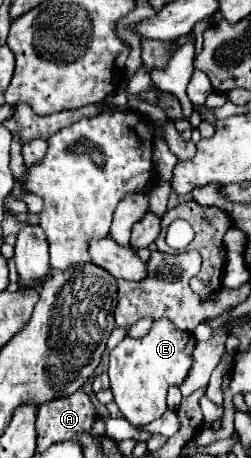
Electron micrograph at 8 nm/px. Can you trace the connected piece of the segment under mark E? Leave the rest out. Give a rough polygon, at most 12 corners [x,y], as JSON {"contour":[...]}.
{"contour":[[167,318],[109,352],[111,392],[145,426],[193,368],[193,332]]}

